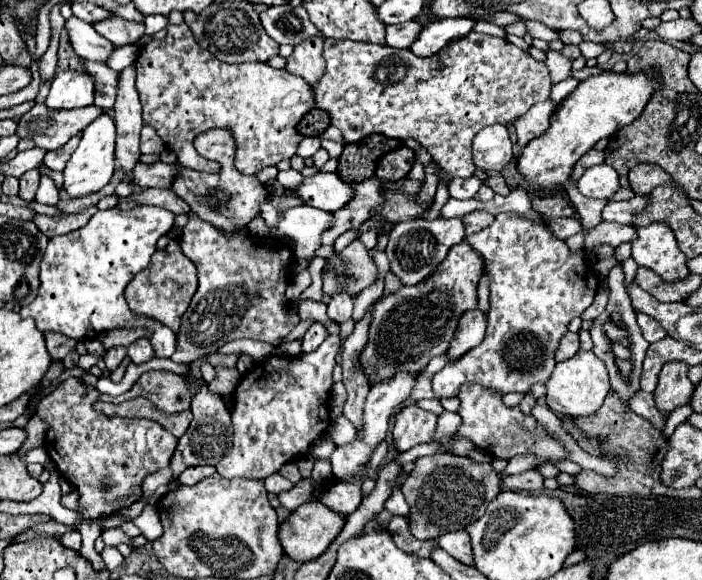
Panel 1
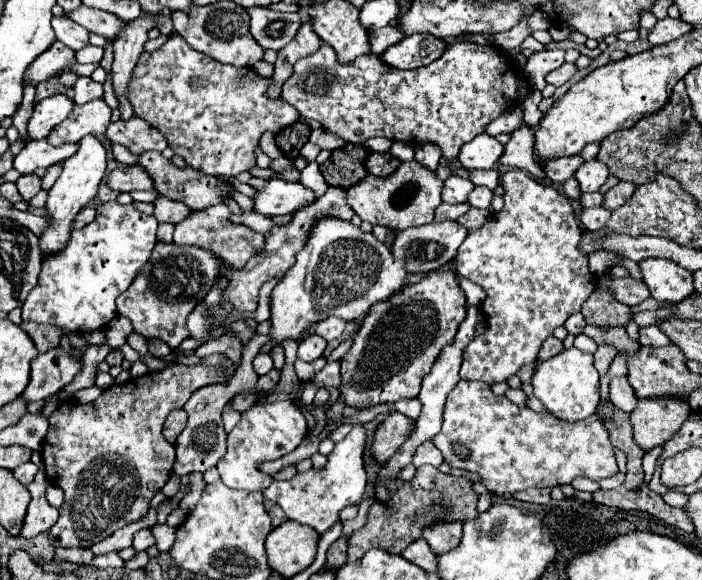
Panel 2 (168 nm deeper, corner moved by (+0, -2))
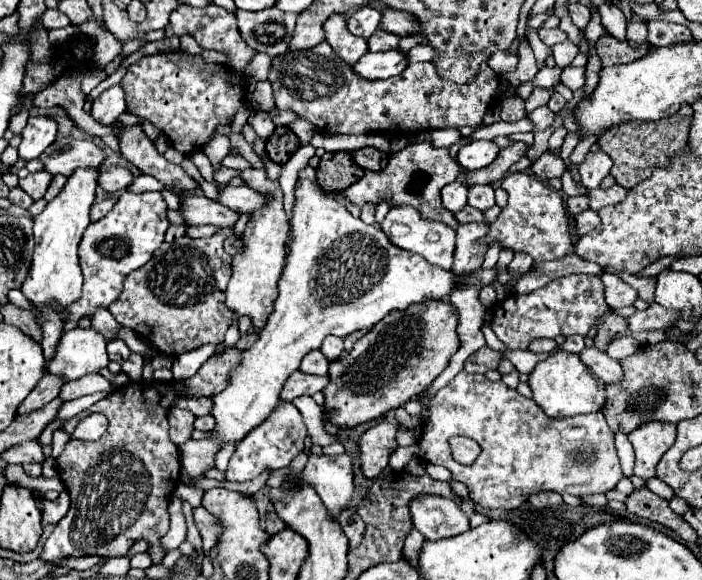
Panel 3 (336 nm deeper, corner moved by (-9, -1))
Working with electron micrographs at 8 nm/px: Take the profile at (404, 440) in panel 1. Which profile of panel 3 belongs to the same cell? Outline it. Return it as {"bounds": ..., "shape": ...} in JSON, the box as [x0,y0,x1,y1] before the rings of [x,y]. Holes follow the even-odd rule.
{"bounds":[358,421,398,477],"shape":[[[380,421],[378,425],[370,427],[358,441],[360,445],[360,465],[366,477],[378,477],[384,467],[388,467],[390,455],[396,451],[396,433],[398,423],[394,421]]]}

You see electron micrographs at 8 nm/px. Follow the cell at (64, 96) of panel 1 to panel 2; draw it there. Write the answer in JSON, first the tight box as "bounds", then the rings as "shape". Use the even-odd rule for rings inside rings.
{"bounds":[27,94,75,140],"shape":[[[53,94],[51,98],[45,98],[39,104],[35,104],[33,116],[27,122],[27,140],[45,140],[49,132],[69,116],[73,106],[75,102],[71,102],[63,94]]]}

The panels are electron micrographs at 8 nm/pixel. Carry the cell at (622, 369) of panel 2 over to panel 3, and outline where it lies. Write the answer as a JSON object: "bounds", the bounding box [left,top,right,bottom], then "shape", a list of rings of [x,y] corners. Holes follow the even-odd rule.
{"bounds":[606,337,640,361],"shape":[[[622,337],[622,339],[612,341],[606,353],[608,353],[610,357],[622,361],[622,359],[630,357],[638,347],[640,347],[640,341],[638,341],[638,339],[634,339],[634,337]]]}

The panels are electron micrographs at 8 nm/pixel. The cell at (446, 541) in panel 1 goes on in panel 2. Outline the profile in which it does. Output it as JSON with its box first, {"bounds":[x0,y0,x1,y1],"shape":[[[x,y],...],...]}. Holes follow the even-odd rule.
{"bounds":[423,522,463,554],"shape":[[[435,522],[431,528],[427,526],[423,530],[423,538],[427,540],[429,548],[435,554],[441,554],[449,552],[459,544],[461,532],[463,532],[463,522]]]}

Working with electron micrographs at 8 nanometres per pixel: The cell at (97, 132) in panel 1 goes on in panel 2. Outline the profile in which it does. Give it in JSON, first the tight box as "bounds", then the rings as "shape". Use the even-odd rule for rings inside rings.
{"bounds":[37,136,107,258],"shape":[[[85,136],[85,140],[79,142],[79,150],[69,160],[63,162],[63,172],[49,190],[49,198],[45,204],[45,216],[49,218],[49,222],[37,236],[43,258],[53,256],[53,252],[57,254],[67,246],[75,216],[89,200],[95,198],[97,186],[105,178],[105,174],[107,174],[107,150],[101,146],[101,142],[95,136]]]}

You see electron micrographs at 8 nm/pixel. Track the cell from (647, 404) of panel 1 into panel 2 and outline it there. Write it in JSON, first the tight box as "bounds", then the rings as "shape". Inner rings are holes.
{"bounds":[609,376,637,412],"shape":[[[625,376],[613,378],[609,388],[611,388],[611,402],[623,412],[633,412],[637,404],[637,396],[633,396],[633,390],[629,388],[629,382],[625,380]]]}

